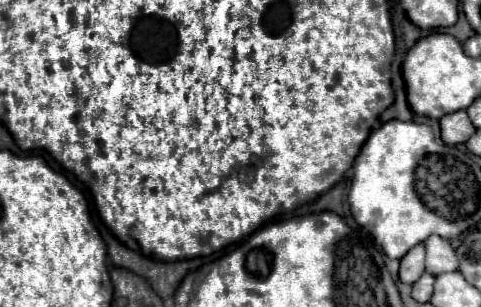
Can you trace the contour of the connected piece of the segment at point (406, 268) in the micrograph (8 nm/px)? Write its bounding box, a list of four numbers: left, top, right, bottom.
[399,244,425,284]

